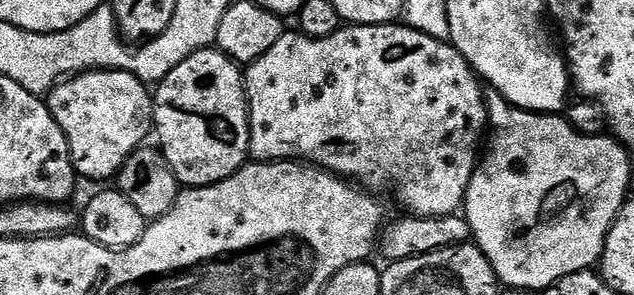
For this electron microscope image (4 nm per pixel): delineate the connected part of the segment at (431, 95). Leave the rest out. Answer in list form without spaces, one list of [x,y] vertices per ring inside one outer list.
[[[400,22],[342,26],[337,32],[330,34],[330,38],[320,39],[304,36],[299,30],[288,30],[282,38],[278,38],[278,42],[274,42],[274,46],[270,46],[270,50],[266,50],[262,58],[247,65],[244,72],[244,88],[248,91],[248,121],[250,122],[248,150],[253,161],[307,162],[341,178],[371,186],[373,189],[385,184],[386,187],[396,191],[396,200],[404,207],[403,211],[414,216],[454,216],[463,209],[464,196],[468,192],[470,178],[478,163],[478,153],[481,151],[482,141],[489,127],[488,102],[480,77],[468,65],[468,59],[457,48],[452,47],[451,43],[430,38],[424,32],[409,28]]]

